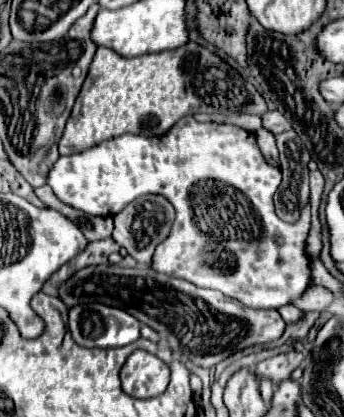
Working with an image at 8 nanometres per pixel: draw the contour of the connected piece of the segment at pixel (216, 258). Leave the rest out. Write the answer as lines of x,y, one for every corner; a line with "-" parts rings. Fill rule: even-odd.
193,116
181,118
167,134
157,138
141,138
125,134
111,140
107,148
91,148
91,154
61,156
47,176
47,184
55,196
73,208
95,216
111,216
121,212
137,194
161,194
175,208
175,222
167,240
163,240
153,256
151,268
173,278
185,278
201,288
213,288
239,300
249,308
279,308
299,298
309,282
309,258
305,254
305,238
310,229
310,204
301,210
297,222
283,222
273,210
273,194
281,184
281,170
265,160
253,132
233,124
197,122

